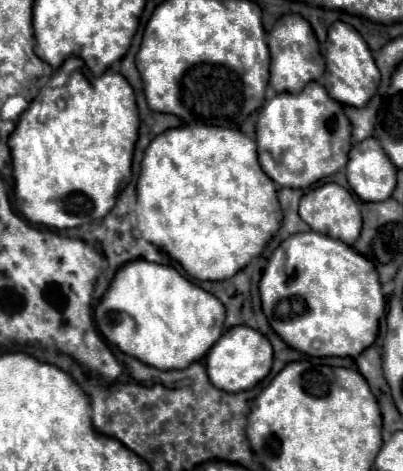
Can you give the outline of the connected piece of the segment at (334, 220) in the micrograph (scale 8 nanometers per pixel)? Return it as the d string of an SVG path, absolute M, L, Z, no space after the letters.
M334 182L318 186L312 192L302 196L302 200L300 200L300 218L312 230L316 230L320 234L326 234L326 236L332 236L332 238L338 238L348 246L352 246L356 242L356 238L360 236L360 230L362 230L362 216L360 216L358 204L354 202L352 194L346 188L342 188Z

